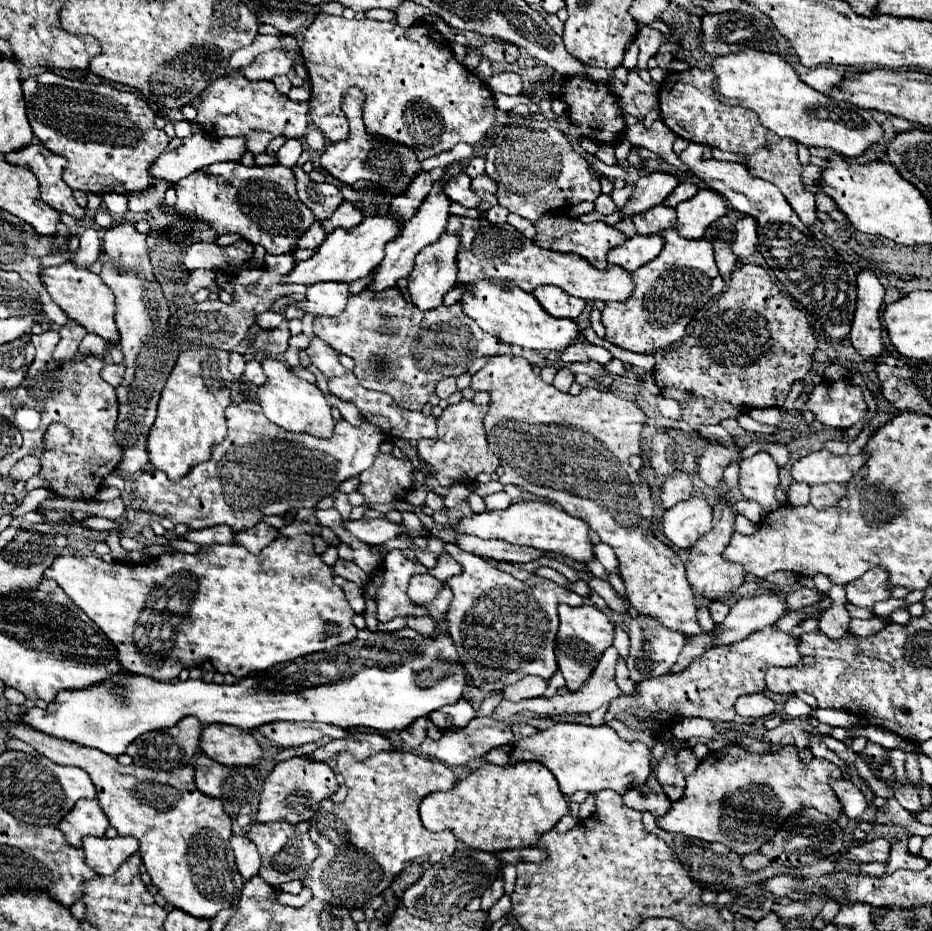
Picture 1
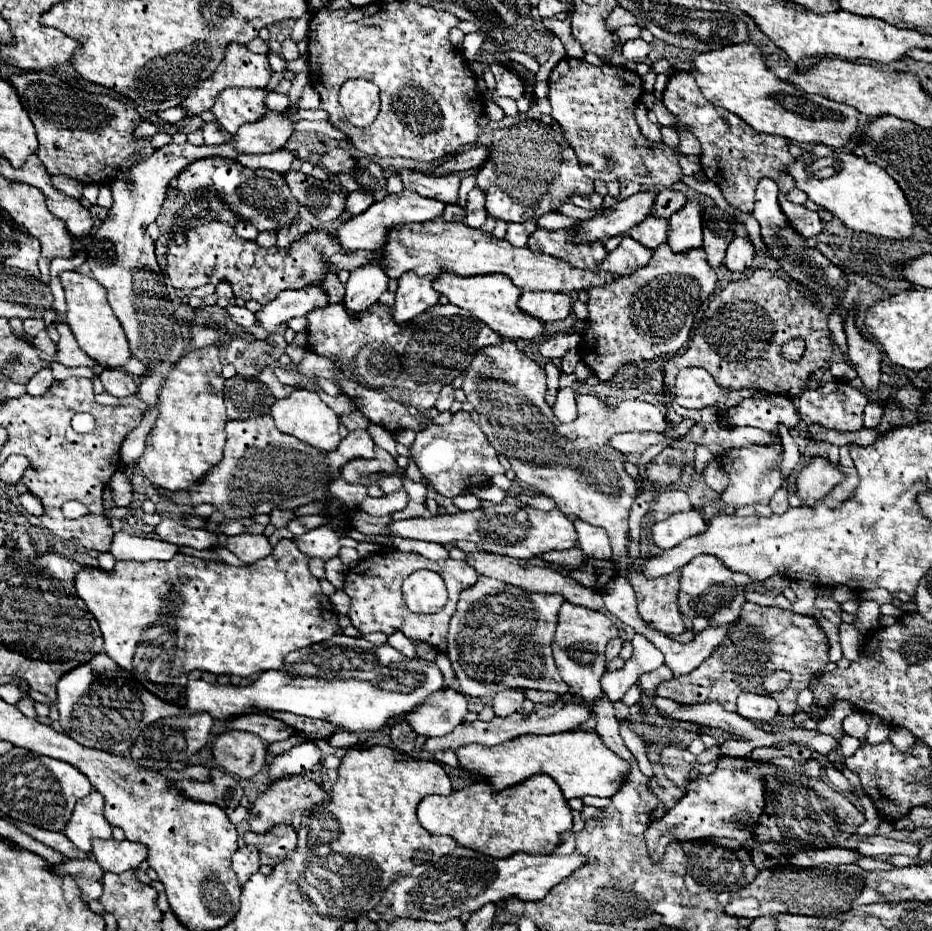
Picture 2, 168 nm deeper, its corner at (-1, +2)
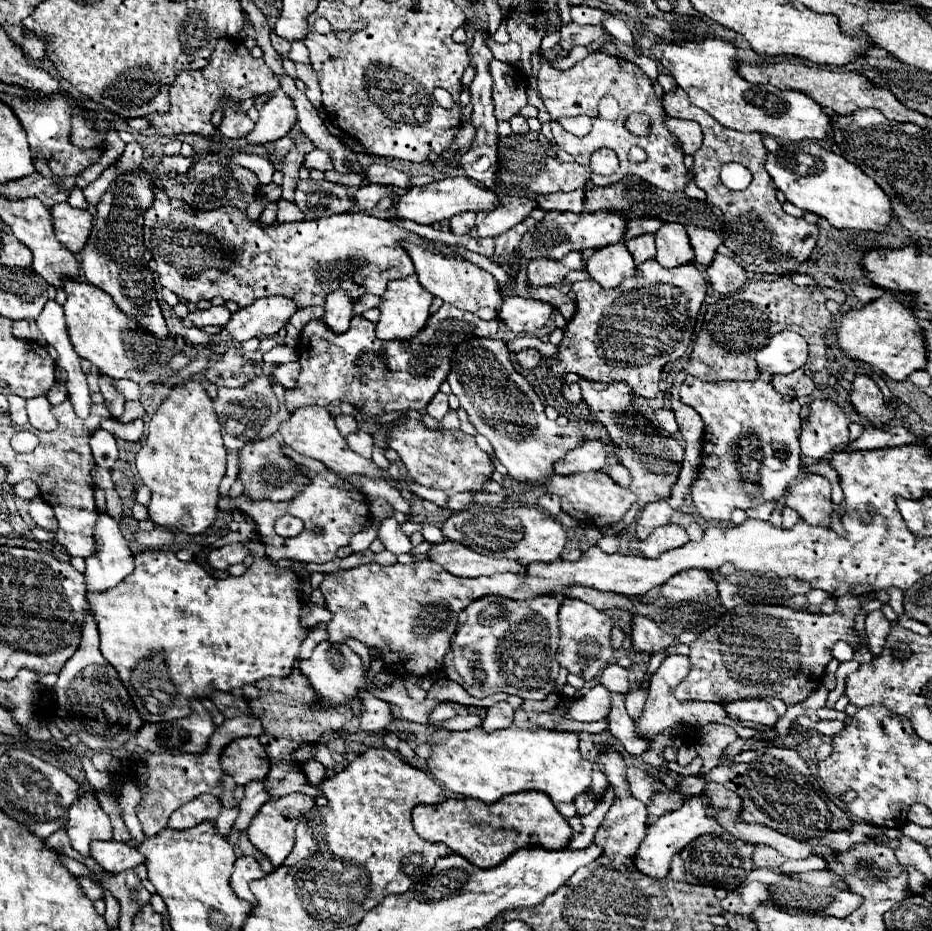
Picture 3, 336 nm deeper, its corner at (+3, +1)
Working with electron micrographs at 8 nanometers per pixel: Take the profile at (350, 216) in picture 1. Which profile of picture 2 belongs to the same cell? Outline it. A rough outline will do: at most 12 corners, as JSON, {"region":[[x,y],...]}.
{"region":[[349,192],[345,214],[363,214],[375,200],[367,192]]}

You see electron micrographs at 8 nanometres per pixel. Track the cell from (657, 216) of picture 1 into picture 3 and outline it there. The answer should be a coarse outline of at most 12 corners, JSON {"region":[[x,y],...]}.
{"region":[[651,233],[627,241],[635,263],[655,259],[655,237]]}

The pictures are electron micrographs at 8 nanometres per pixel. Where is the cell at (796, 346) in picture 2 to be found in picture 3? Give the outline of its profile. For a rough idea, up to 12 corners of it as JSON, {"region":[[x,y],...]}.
{"region":[[799,333],[757,351],[755,381],[681,385],[703,423],[691,489],[705,521],[785,495],[801,405],[771,385]]}

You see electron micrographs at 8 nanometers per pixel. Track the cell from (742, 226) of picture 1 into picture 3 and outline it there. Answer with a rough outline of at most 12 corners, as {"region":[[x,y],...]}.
{"region":[[715,255],[707,269],[721,295],[737,293],[747,279],[743,267]]}

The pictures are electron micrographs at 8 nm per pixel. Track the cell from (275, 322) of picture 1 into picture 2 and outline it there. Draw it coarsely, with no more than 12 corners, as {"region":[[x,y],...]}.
{"region":[[229,306],[227,312],[239,326],[255,324],[255,314],[243,306]]}

